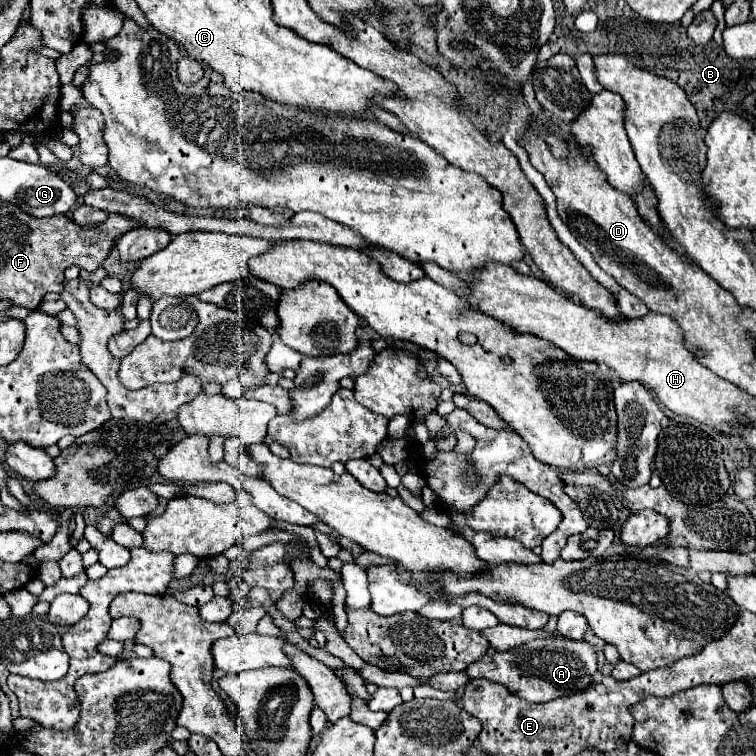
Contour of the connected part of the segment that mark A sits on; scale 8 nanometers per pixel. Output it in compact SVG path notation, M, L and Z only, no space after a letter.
M533 639L509 651L495 651L471 663L465 673L469 679L487 679L505 685L513 695L529 703L545 703L557 697L569 697L589 687L591 675L597 671L597 653L585 639Z

